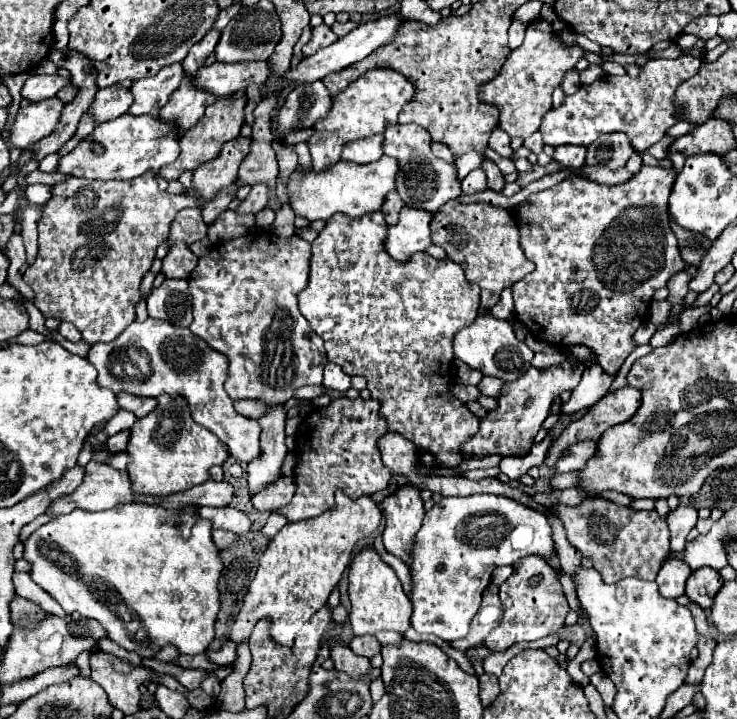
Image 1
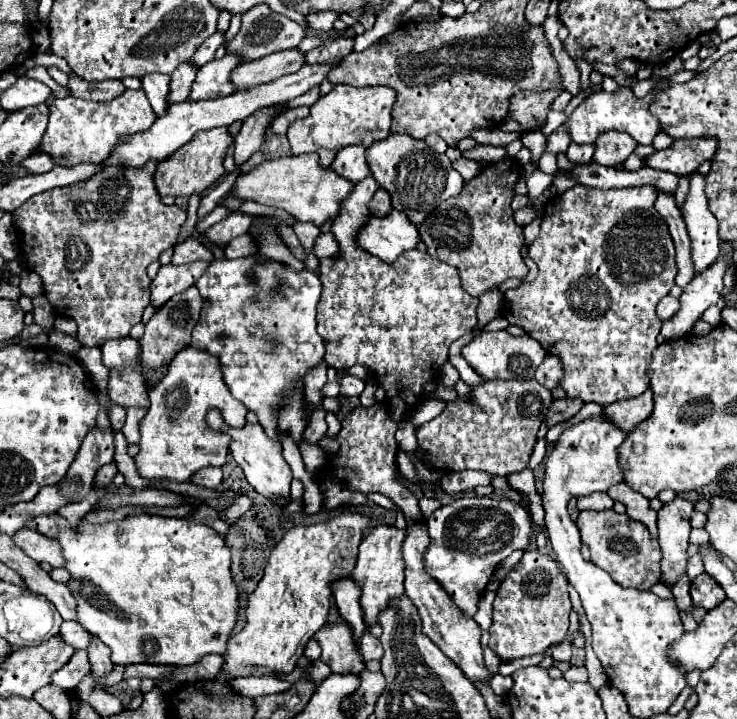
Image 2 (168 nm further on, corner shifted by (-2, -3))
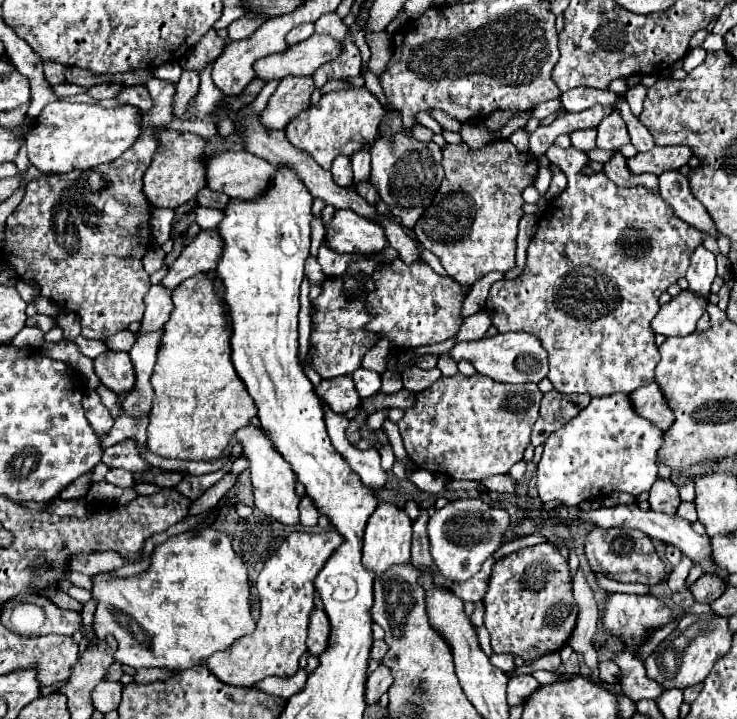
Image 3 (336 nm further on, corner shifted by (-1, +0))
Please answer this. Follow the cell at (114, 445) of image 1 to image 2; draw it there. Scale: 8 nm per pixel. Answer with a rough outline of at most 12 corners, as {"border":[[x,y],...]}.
{"border":[[116,461],[100,467],[96,481],[108,485],[118,473]]}

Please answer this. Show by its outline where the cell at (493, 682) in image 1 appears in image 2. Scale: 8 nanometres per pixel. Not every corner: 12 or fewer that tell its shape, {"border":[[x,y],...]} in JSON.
{"border":[[484,649],[484,665],[492,673],[498,673],[500,657]]}

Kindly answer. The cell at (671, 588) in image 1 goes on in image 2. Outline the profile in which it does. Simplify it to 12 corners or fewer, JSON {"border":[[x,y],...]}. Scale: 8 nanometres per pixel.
{"border":[[676,497],[658,511],[662,583],[686,575],[694,505]]}

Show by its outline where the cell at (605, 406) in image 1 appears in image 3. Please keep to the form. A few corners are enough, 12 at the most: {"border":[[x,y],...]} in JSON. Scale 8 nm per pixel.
{"border":[[657,382],[631,394],[635,410],[663,432],[673,410]]}

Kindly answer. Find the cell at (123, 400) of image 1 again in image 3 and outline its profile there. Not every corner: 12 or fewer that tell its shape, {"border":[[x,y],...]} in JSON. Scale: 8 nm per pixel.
{"border":[[127,352],[93,360],[95,374],[115,394],[135,384]]}

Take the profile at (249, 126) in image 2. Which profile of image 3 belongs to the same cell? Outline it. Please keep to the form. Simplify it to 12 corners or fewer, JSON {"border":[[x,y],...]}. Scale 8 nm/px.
{"border":[[287,76],[263,110],[263,126],[285,128],[309,110],[311,76]]}

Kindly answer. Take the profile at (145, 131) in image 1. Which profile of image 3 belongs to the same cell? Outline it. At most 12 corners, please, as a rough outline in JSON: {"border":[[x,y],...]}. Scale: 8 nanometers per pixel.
{"border":[[212,66],[203,70],[199,94],[191,102],[197,120],[219,110],[227,96],[211,82]]}

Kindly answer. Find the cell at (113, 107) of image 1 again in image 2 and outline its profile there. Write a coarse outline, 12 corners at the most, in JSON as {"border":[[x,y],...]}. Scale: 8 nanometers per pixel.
{"border":[[142,89],[112,101],[54,99],[40,151],[104,161],[156,119]]}

